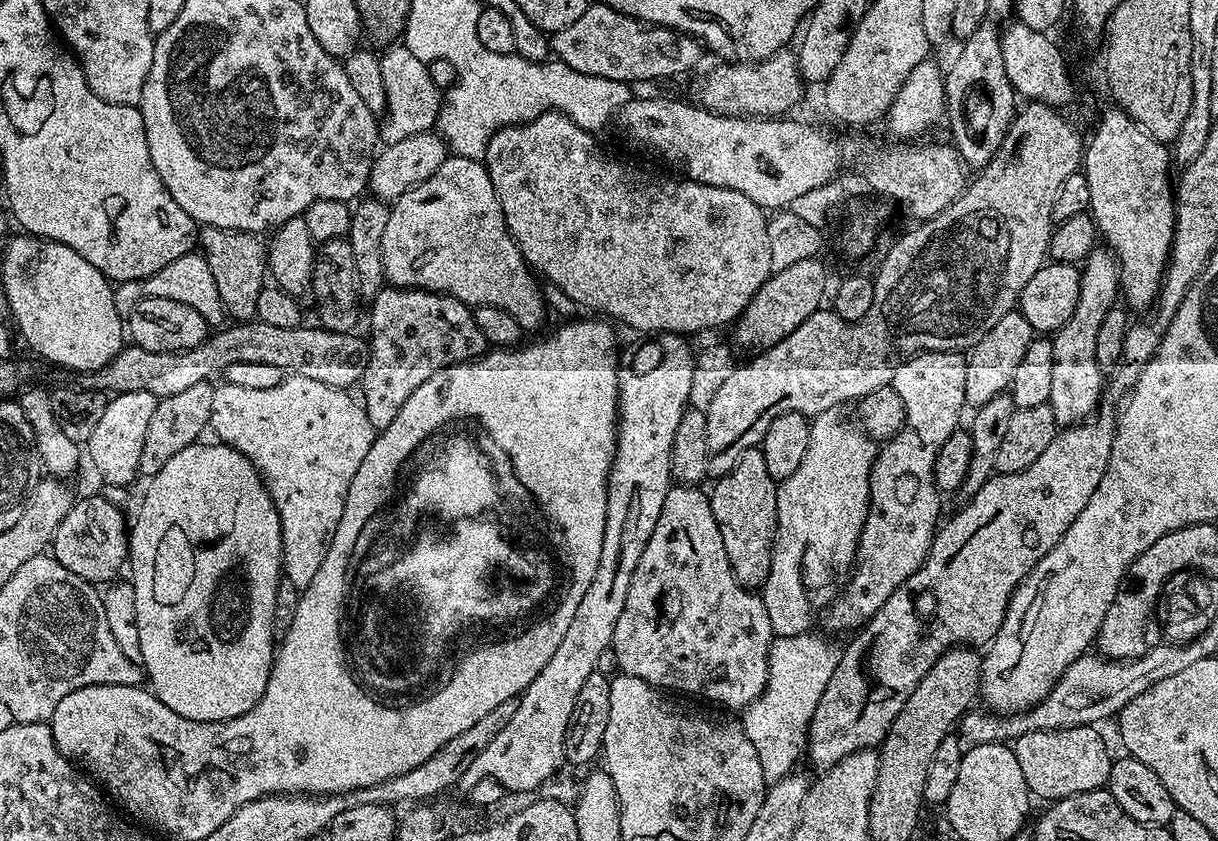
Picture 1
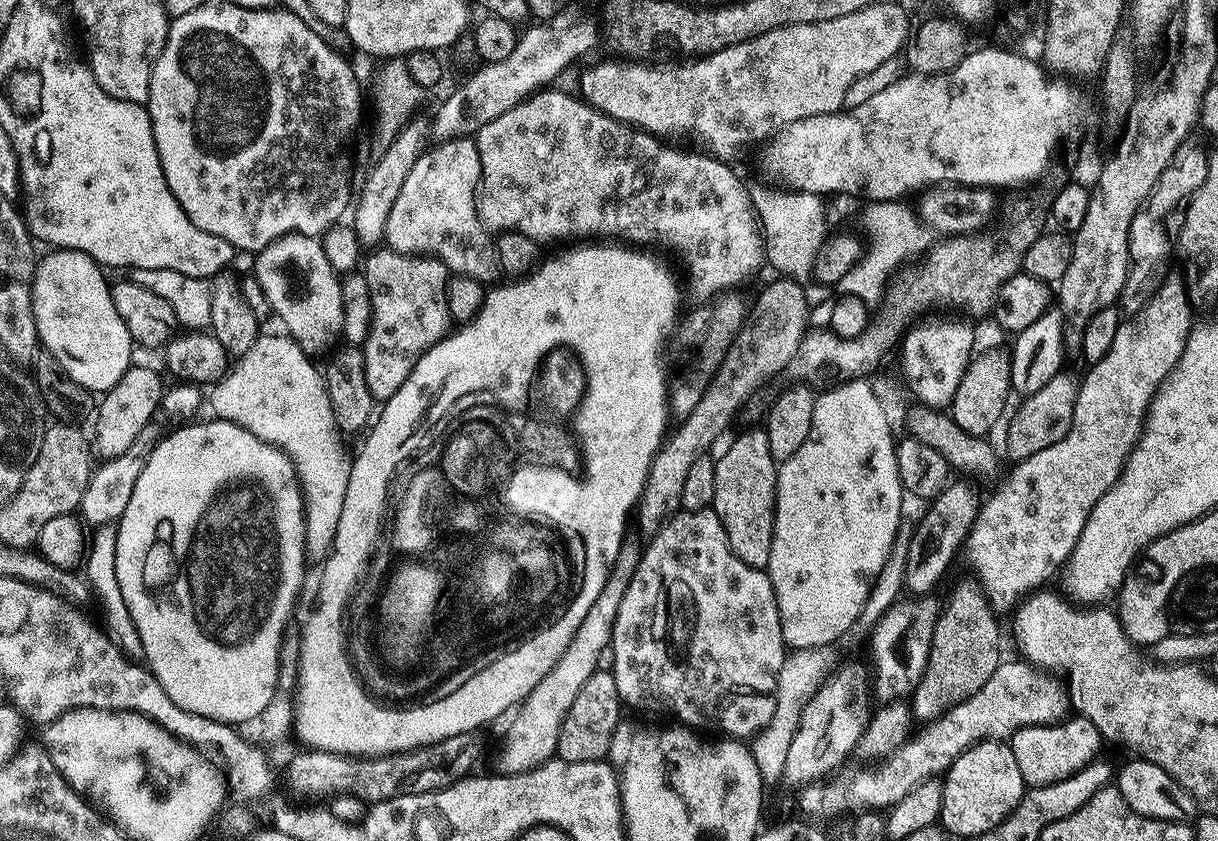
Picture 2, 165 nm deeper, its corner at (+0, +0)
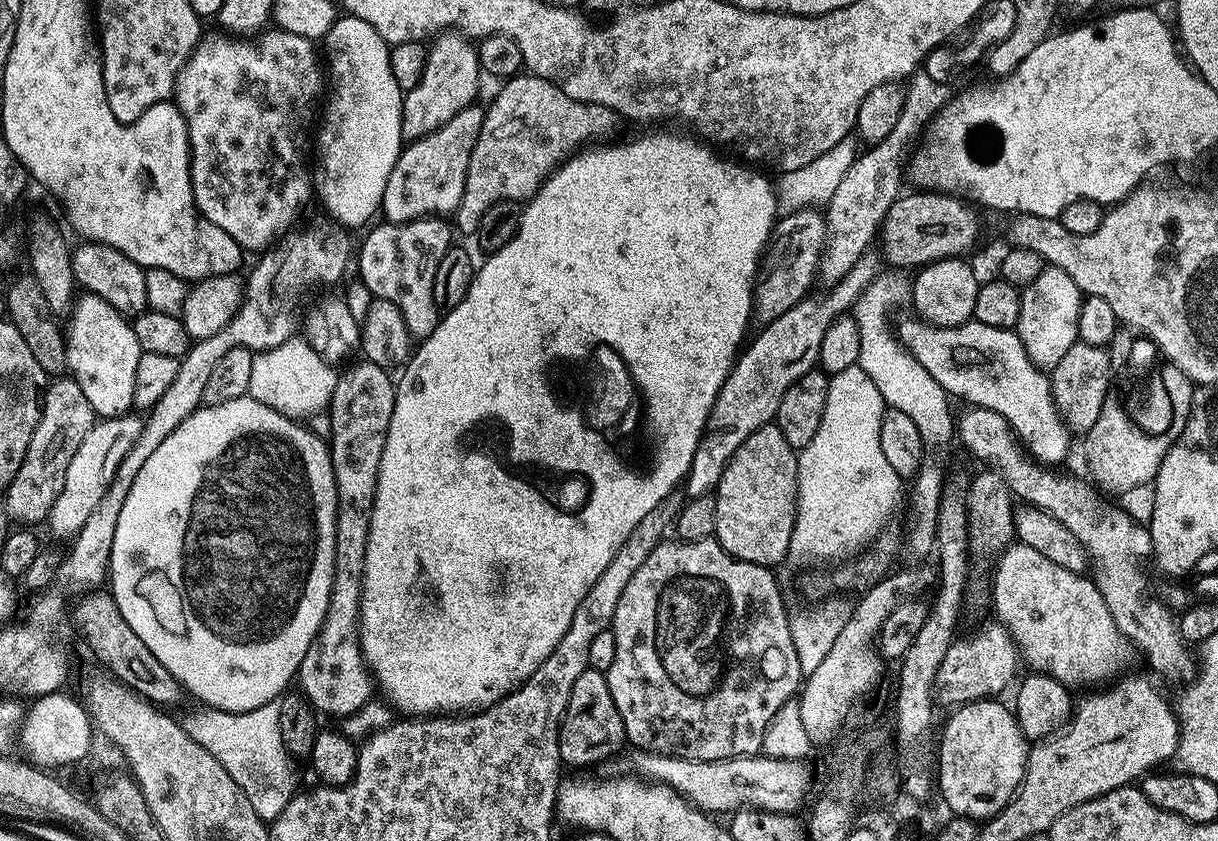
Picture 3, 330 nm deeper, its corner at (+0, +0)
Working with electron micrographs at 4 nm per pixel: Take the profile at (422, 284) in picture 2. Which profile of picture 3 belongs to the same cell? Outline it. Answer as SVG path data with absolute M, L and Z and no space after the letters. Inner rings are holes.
M440 218L409 220L406 224L380 225L360 244L358 263L360 279L373 297L389 300L398 306L413 341L432 336L440 325L440 307L434 302L434 274L443 256L448 253L448 228Z

